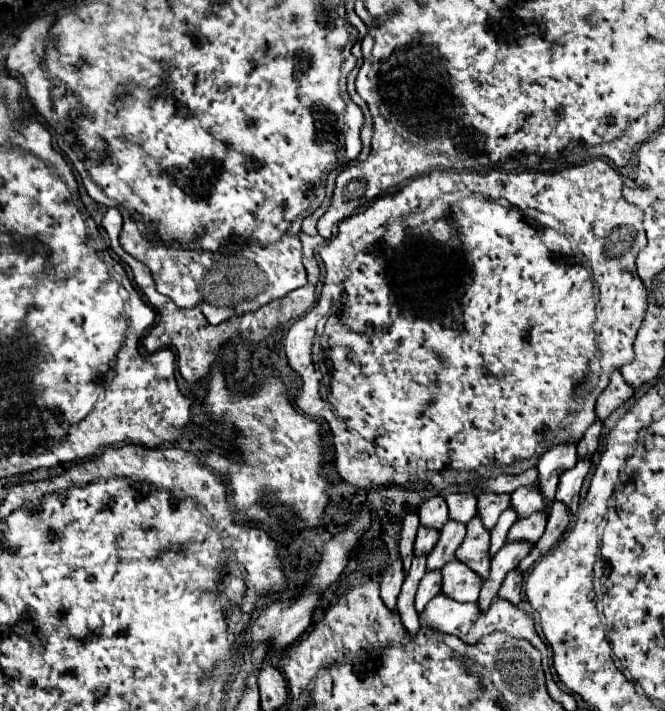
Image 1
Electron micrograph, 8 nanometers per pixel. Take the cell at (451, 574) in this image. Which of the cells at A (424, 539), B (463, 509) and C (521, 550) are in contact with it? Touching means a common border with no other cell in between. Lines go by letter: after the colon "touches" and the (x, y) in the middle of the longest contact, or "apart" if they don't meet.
A: apart
B: apart
C: touches (479, 590)

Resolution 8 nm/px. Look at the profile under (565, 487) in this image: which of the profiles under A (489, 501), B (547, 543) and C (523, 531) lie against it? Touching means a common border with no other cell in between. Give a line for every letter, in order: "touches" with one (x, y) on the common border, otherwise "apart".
A: apart
B: touches (566, 506)
C: apart

